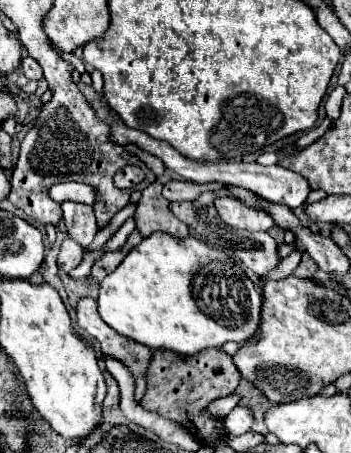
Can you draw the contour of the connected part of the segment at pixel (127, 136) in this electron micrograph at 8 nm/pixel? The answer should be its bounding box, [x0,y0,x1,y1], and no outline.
[110,116,310,210]

